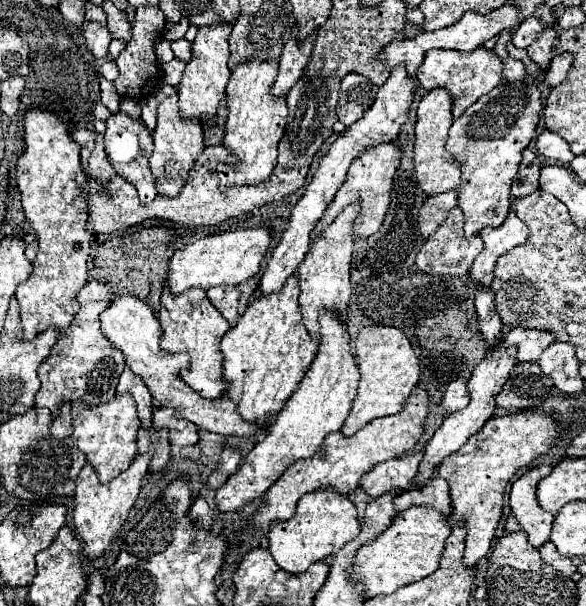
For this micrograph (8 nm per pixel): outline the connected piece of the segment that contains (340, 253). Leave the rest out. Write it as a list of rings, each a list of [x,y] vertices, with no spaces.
[[[359,202],[349,204],[337,218],[323,230],[311,244],[309,252],[305,254],[305,260],[297,268],[299,276],[299,306],[303,314],[303,322],[313,338],[319,340],[319,322],[317,314],[321,308],[337,310],[343,314],[347,310],[347,302],[351,296],[351,284],[349,284],[349,268],[351,268],[351,254],[353,254],[353,220],[359,212]]]

